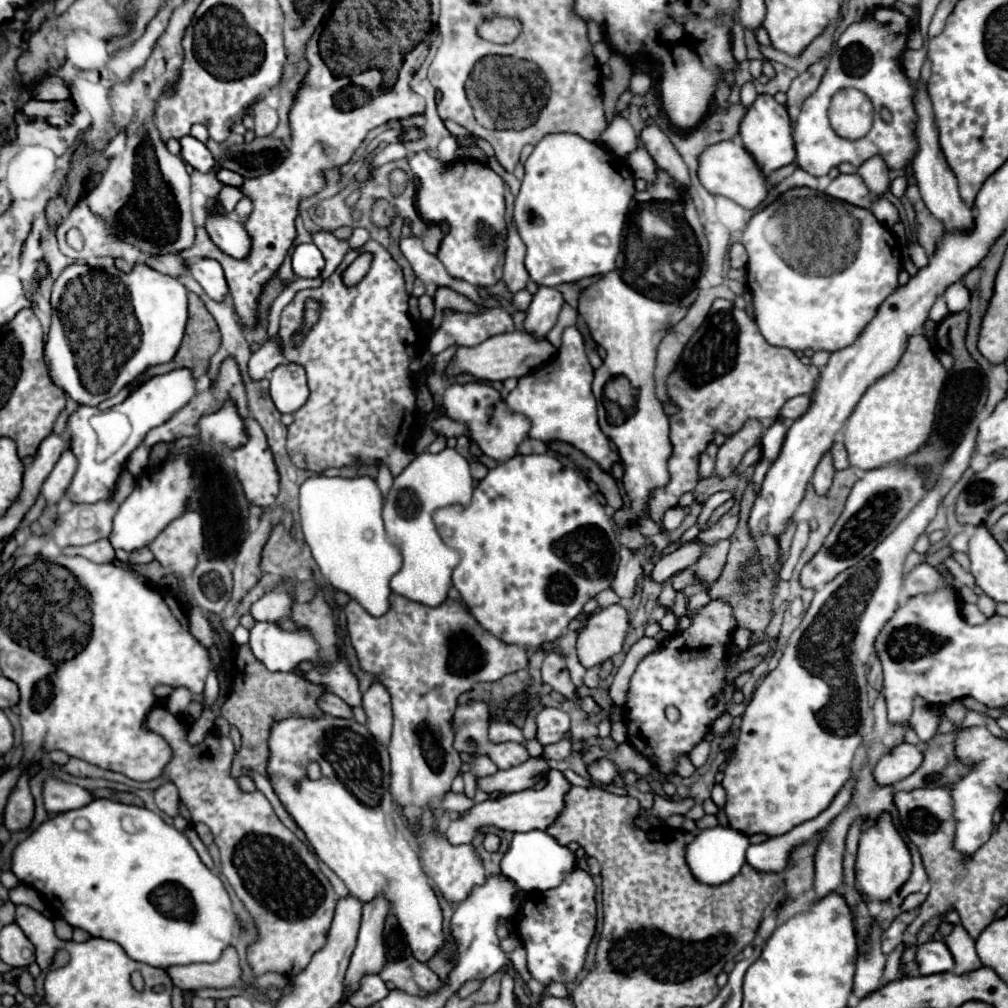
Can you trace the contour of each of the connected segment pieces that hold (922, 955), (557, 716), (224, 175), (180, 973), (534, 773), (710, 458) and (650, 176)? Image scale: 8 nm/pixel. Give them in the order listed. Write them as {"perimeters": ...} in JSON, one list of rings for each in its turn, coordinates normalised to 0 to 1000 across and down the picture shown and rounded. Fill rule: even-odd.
{"perimeters":[[[[921,933],[909,940],[907,954],[911,956],[911,964],[915,968],[931,966],[931,964],[942,964],[946,960],[944,946],[940,944],[938,937],[933,933]]],[[[540,702],[532,710],[533,733],[540,740],[552,738],[558,734],[560,726],[563,726],[563,718],[565,718],[565,712],[558,702]]],[[[218,167],[218,169],[214,171],[214,177],[216,177],[220,183],[224,183],[224,185],[238,185],[238,183],[240,183],[240,175],[234,173],[234,171],[228,171],[228,169],[224,169],[224,167]]],[[[226,938],[218,952],[214,954],[198,954],[185,958],[169,958],[165,960],[169,972],[179,982],[196,982],[196,980],[228,980],[240,978],[238,974],[238,958],[236,946],[230,938]]],[[[526,752],[516,760],[494,764],[488,770],[472,772],[472,782],[488,788],[488,786],[516,786],[522,782],[528,782],[536,774],[536,768],[540,768],[540,762],[544,762],[544,756],[540,752]]],[[[702,440],[702,444],[696,448],[696,452],[694,452],[694,472],[696,472],[696,474],[708,470],[710,448],[712,448],[712,442],[710,442],[710,440]]],[[[631,147],[629,151],[625,151],[621,155],[621,159],[623,159],[623,163],[625,163],[625,167],[627,167],[627,171],[629,171],[631,177],[637,177],[641,181],[649,179],[651,163],[649,163],[647,155],[639,147]]]]}

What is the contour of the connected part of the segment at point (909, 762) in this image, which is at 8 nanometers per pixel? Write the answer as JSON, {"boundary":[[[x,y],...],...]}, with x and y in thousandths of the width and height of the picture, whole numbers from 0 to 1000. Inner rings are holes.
{"boundary":[[[895,736],[871,754],[865,770],[869,778],[881,780],[881,778],[889,778],[897,774],[899,770],[903,770],[913,758],[915,758],[913,742]]]}

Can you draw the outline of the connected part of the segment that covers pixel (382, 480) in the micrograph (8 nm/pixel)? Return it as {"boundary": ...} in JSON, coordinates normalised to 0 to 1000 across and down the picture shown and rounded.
{"boundary":[[[379,458],[379,462],[377,462],[377,466],[375,466],[373,478],[377,480],[377,486],[379,486],[379,490],[383,492],[385,486],[387,486],[387,482],[389,482],[389,470],[387,470],[387,466],[385,466],[385,462],[383,462],[381,458]]]}

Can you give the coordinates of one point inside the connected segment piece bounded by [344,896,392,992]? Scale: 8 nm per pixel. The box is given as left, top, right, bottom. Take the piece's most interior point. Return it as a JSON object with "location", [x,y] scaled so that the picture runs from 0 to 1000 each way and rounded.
{"location":[366,948]}

